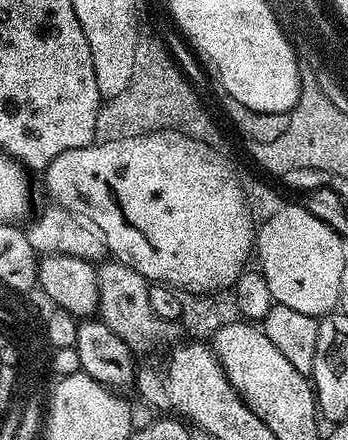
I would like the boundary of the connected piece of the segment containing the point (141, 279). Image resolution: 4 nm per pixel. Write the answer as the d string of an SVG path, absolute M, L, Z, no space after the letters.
M111 258L100 263L99 274L99 306L98 319L109 326L123 341L132 346L140 344L143 348L155 348L166 340L174 341L176 325L169 320L162 320L153 310L149 302L149 290L152 285L146 276L140 274L130 264L124 264Z

